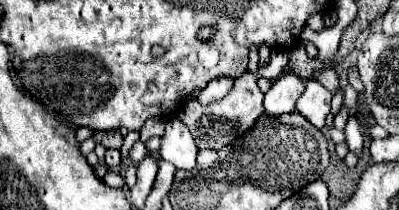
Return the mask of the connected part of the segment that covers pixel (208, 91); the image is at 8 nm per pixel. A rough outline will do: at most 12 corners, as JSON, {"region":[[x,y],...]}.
{"region":[[232,78],[211,80],[198,101],[207,105],[223,98],[232,89]]}

